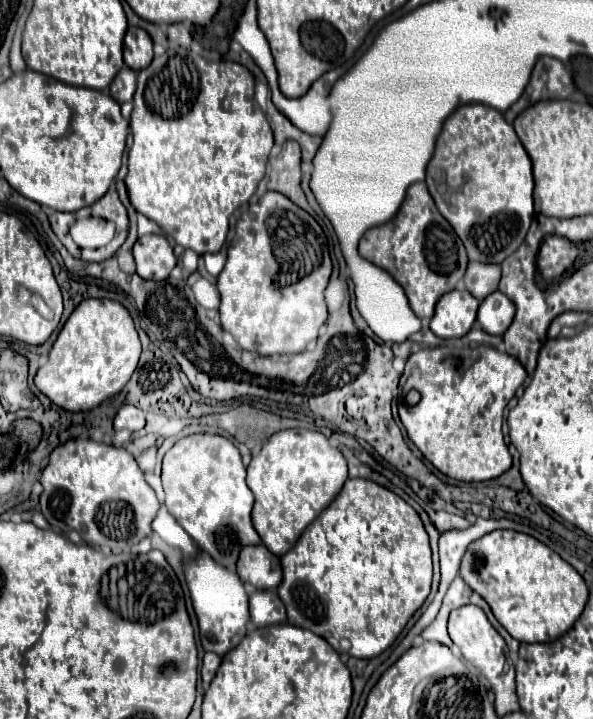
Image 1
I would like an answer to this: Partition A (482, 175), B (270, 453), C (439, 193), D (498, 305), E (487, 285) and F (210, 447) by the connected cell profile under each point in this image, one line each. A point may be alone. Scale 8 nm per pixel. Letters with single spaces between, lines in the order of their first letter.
A C
B
D
E
F

